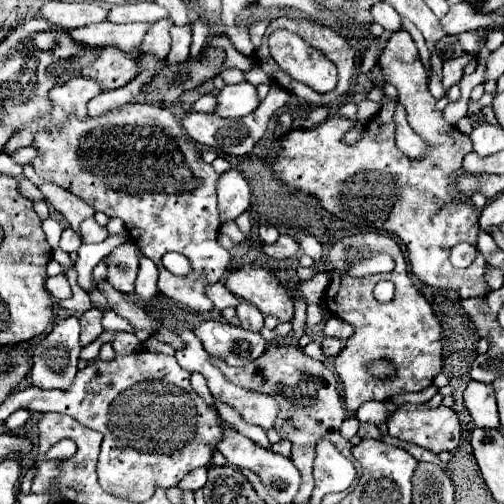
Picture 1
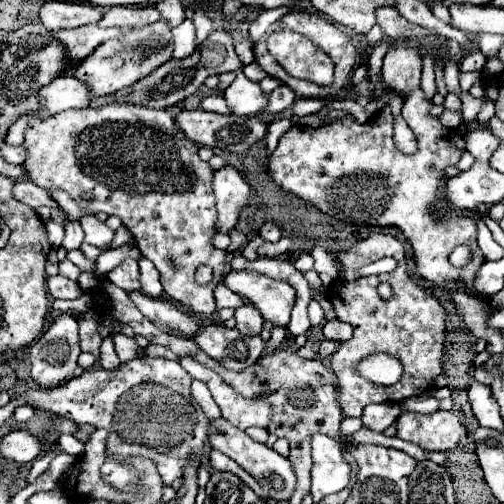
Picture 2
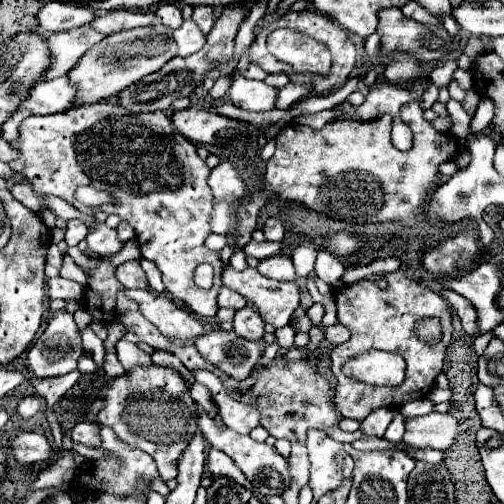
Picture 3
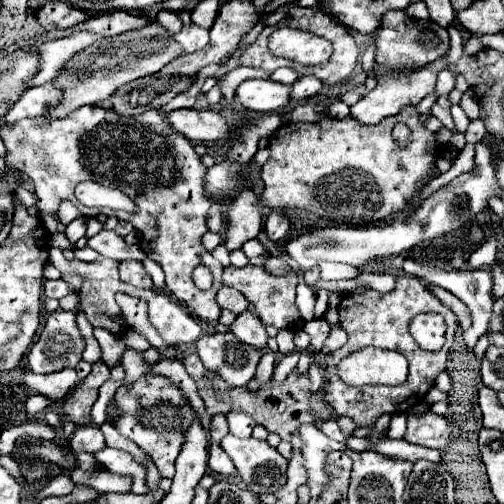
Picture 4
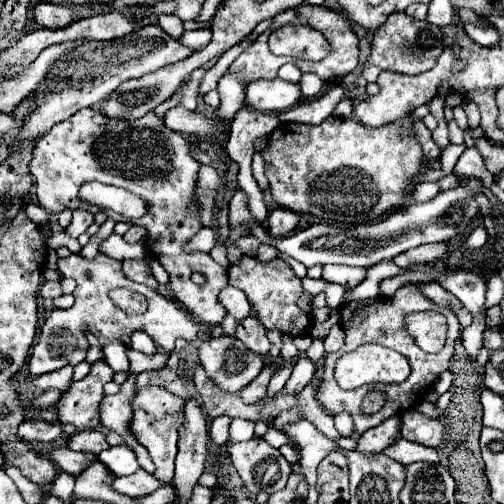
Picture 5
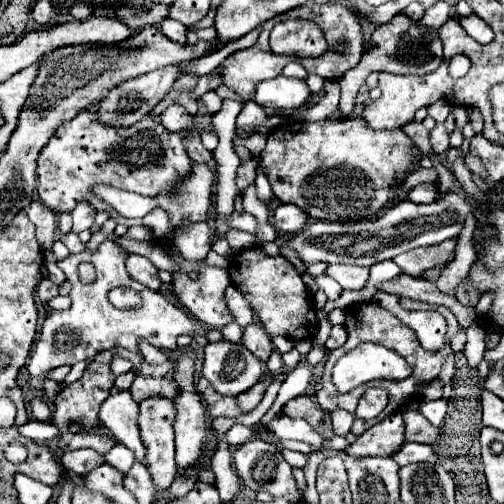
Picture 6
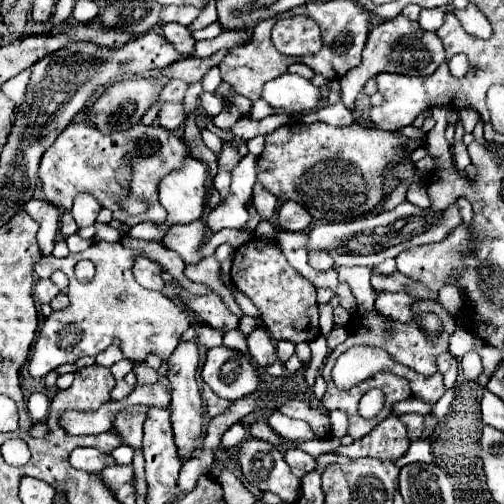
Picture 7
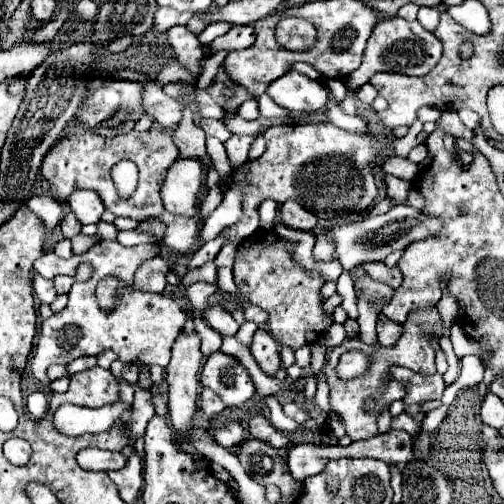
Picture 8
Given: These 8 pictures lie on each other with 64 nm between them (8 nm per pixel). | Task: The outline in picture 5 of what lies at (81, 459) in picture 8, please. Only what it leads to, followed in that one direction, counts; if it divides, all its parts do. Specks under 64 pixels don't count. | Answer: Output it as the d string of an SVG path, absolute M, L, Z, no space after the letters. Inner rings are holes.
M54 448L50 450L48 458L56 462L64 472L68 474L80 474L92 460L96 460L94 454L84 454L84 452L74 452L70 448Z

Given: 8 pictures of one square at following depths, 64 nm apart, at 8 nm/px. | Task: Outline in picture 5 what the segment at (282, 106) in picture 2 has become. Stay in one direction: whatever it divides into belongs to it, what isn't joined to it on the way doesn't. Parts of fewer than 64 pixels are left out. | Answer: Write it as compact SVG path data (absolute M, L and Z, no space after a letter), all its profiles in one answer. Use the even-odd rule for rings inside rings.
M302 74L302 80L300 80L302 98L314 98L318 92L322 92L322 88L324 88L324 82L316 74Z

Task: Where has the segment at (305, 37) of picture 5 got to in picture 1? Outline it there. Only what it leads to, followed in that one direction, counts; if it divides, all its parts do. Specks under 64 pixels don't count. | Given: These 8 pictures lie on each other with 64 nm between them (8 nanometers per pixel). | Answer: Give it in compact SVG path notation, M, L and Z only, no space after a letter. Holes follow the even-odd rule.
M288 30L270 34L270 54L286 74L319 93L329 92L337 85L336 66L322 52Z

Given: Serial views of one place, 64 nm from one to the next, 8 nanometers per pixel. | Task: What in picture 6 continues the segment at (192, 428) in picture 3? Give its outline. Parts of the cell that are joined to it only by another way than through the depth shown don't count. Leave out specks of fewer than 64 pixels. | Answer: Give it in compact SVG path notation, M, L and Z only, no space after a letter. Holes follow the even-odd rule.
M150 396L142 400L140 404L140 418L138 428L142 436L142 444L146 448L146 458L150 462L150 474L156 484L156 496L160 498L160 492L164 492L166 484L172 484L176 476L176 462L174 462L174 420L176 420L176 404L172 398L164 396Z

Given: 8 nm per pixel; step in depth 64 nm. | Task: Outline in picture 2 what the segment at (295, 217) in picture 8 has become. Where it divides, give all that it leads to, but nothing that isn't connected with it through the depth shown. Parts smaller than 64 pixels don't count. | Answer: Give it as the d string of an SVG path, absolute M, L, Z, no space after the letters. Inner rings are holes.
M266 222L262 228L260 228L260 232L258 232L266 242L278 242L280 240L280 230L278 230L278 226L274 224L274 222Z

